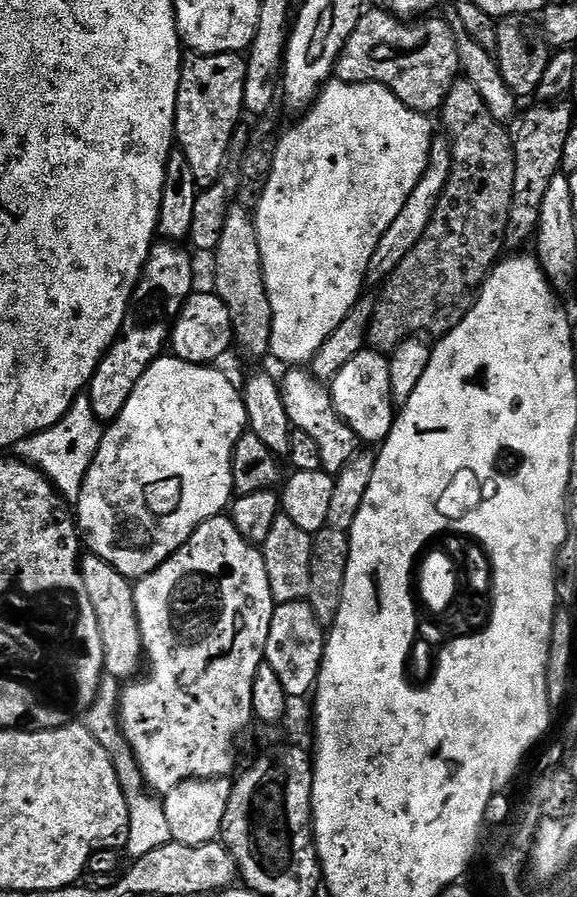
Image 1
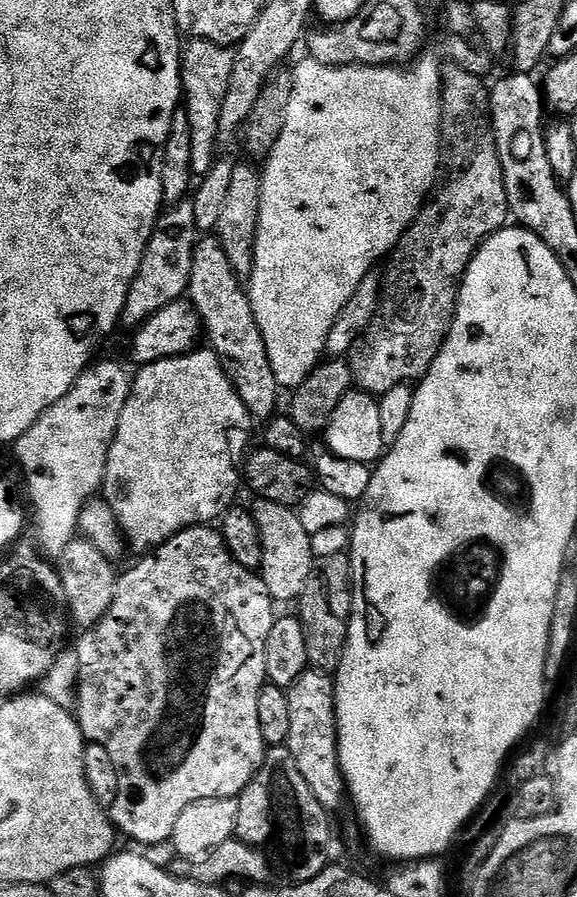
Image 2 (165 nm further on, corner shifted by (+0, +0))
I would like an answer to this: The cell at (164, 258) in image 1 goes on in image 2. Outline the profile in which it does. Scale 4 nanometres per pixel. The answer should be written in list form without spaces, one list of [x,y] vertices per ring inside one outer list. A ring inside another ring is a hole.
[[[185,198],[165,207],[156,221],[150,242],[144,251],[138,274],[132,280],[126,294],[126,306],[122,317],[123,327],[135,330],[149,320],[162,306],[170,306],[181,299],[188,291],[190,270],[194,266],[193,250],[196,248],[198,229],[194,222],[194,206],[191,199]]]

